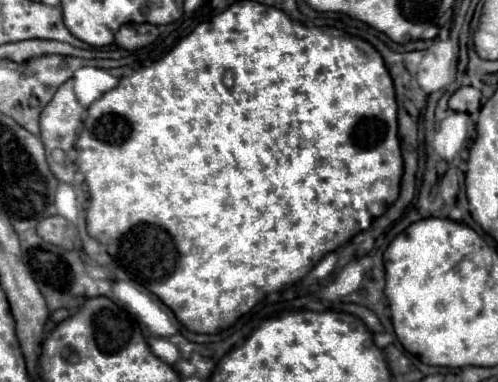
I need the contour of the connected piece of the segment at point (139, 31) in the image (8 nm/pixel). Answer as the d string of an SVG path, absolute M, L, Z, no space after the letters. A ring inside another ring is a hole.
M124 24L116 32L116 44L124 50L136 50L152 44L158 38L158 28L154 24Z

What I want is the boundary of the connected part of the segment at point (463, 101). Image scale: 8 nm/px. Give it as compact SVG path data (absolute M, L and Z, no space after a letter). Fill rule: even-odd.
M460 88L450 96L448 106L452 110L456 110L456 112L466 112L466 114L478 112L478 108L480 108L480 90L476 90L476 88Z

